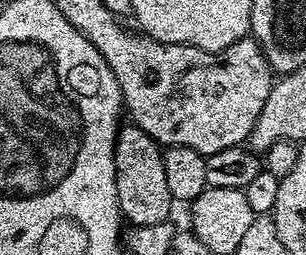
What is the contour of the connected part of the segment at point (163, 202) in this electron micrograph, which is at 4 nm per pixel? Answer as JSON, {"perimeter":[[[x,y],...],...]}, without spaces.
{"perimeter":[[[122,125],[118,129],[118,140],[114,143],[116,161],[116,193],[118,210],[130,225],[156,225],[171,218],[172,200],[168,193],[168,180],[164,177],[163,148],[144,129],[133,125]]]}

